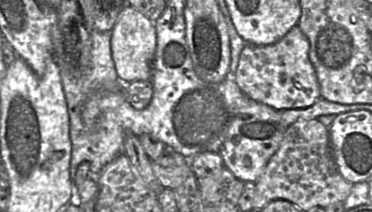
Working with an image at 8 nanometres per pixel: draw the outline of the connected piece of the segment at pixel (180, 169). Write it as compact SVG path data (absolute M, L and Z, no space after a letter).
M163 153L157 160L151 161L153 172L162 187L179 187L192 170L188 161L190 159L178 154Z

